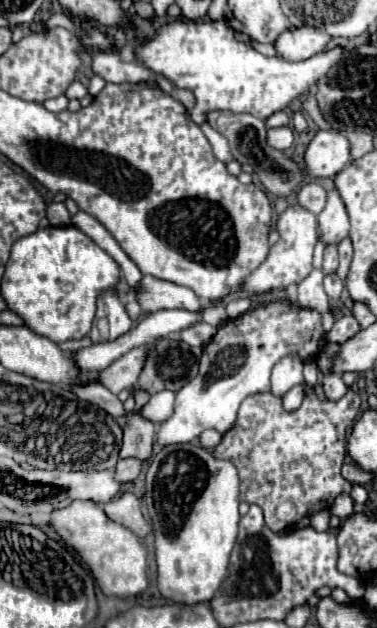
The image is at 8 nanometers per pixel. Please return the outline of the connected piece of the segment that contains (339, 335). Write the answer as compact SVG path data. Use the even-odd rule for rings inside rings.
M347 314L347 316L343 316L343 318L339 318L339 320L335 322L333 330L331 330L329 334L325 334L325 338L327 338L327 342L343 344L343 342L347 342L349 338L353 338L359 330L361 330L361 326L359 326L357 318L355 318L353 314Z

